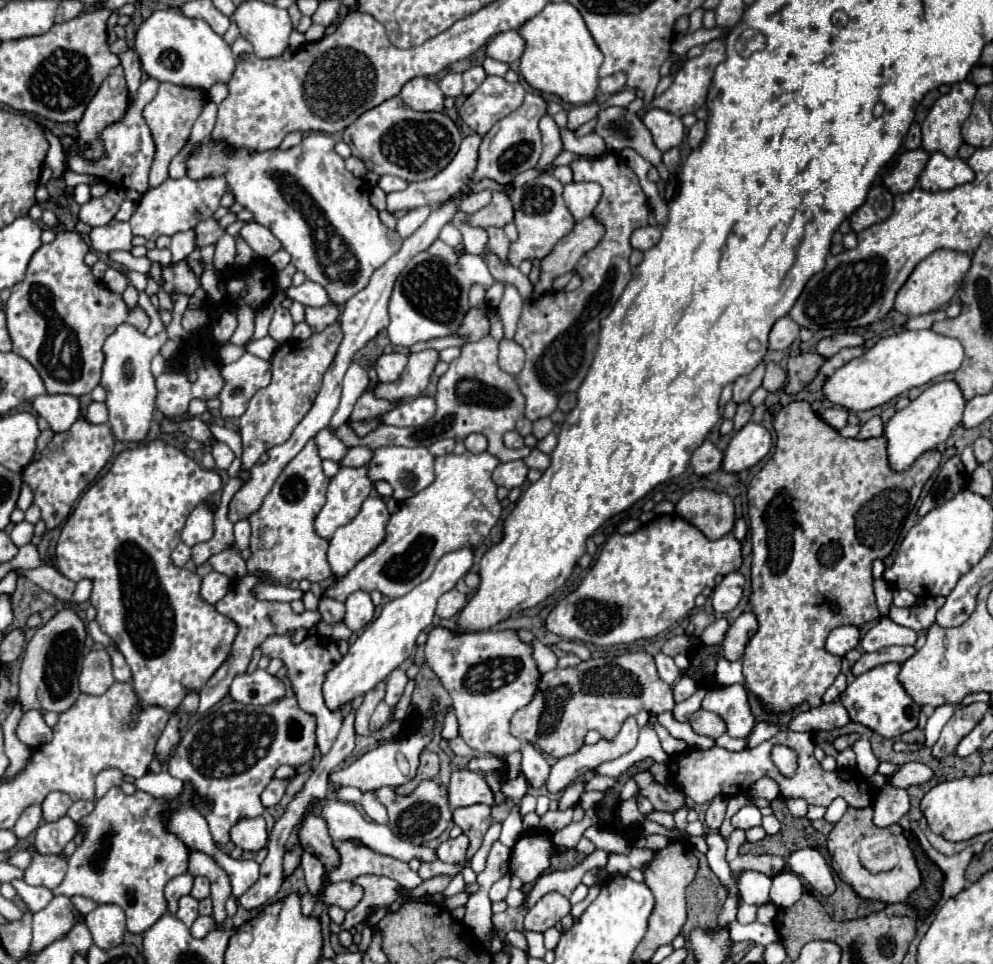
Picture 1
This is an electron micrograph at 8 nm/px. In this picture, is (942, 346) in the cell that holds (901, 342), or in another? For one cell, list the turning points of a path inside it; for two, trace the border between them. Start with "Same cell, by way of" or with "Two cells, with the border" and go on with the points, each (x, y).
Same cell, by way of (922, 345)

